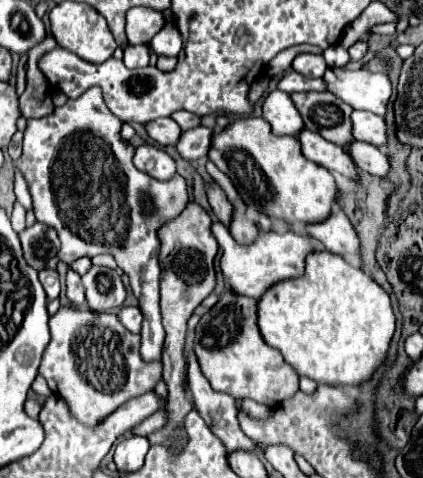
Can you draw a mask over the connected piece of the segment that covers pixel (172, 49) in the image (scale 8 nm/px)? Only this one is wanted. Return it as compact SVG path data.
M166 22L164 28L160 30L160 34L156 34L152 38L152 46L156 50L158 56L178 56L178 52L182 50L182 36L180 30L176 28L176 24Z

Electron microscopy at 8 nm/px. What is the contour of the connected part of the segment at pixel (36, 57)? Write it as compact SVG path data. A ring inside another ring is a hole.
M48 32L46 40L42 44L38 44L36 48L32 48L32 52L28 54L26 90L18 98L20 116L24 116L24 118L40 118L40 116L46 116L46 114L50 114L54 110L50 90L48 90L48 80L42 76L42 70L38 68L38 62L42 58L42 54L54 50L56 46L58 44L56 44L54 36Z

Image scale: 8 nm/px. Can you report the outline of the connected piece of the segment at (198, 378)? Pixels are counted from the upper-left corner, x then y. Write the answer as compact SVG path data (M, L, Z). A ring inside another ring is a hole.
M188 350L188 382L190 382L194 408L204 418L208 428L222 440L226 450L254 452L256 446L240 430L236 398L232 398L230 394L220 394L210 388L210 382L200 372L192 350Z

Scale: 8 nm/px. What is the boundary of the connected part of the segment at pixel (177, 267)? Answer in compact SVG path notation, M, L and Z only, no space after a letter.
M188 202L184 212L172 220L160 226L158 238L160 238L160 310L162 310L162 324L166 330L164 350L162 350L162 362L164 362L164 380L168 384L168 426L160 432L154 432L148 436L150 444L170 444L172 448L180 448L184 442L182 420L192 410L192 400L184 392L184 372L186 372L186 360L184 360L184 340L186 340L186 320L192 316L194 308L214 290L216 286L216 272L214 272L214 256L218 252L218 242L210 232L210 216L206 210L196 204Z

